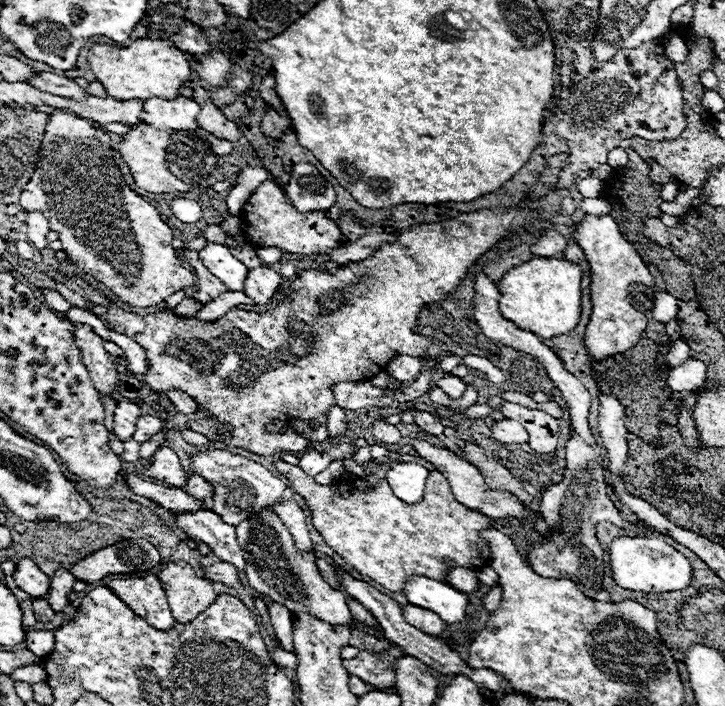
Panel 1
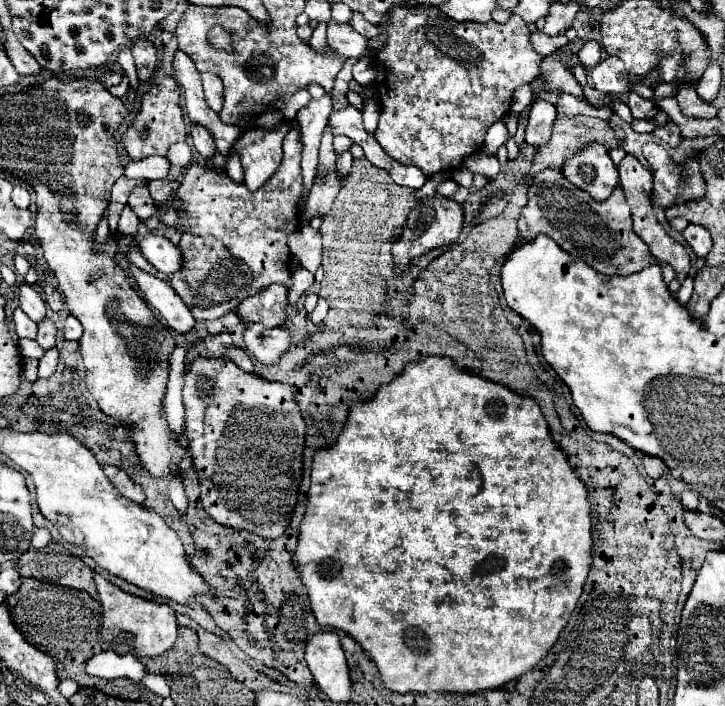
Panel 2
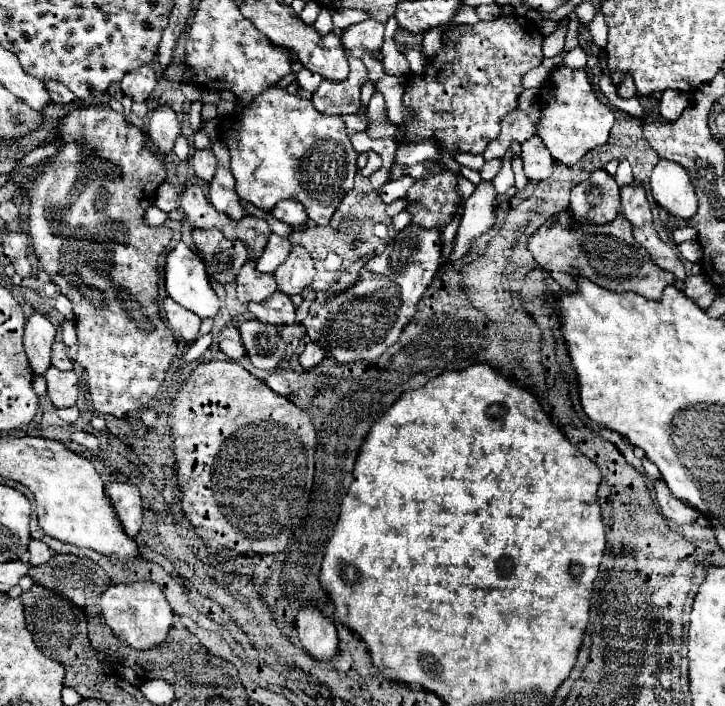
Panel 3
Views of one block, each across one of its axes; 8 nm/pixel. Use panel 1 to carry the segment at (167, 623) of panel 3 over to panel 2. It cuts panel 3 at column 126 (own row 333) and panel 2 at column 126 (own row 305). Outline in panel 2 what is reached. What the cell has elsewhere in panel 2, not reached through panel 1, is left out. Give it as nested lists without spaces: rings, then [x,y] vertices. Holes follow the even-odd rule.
[[[98,572],[94,574],[94,582],[100,594],[102,604],[102,638],[108,644],[124,640],[128,634],[132,636],[132,652],[136,656],[158,656],[172,648],[178,632],[176,614],[168,604],[158,604],[152,600],[142,600],[138,596],[132,596],[118,586],[110,584],[106,578],[102,578]]]

